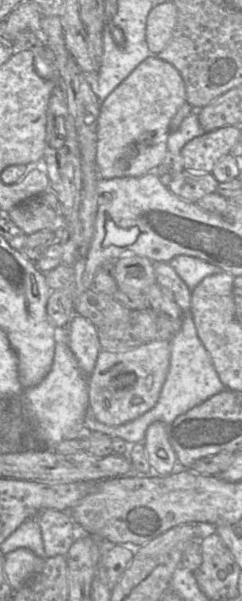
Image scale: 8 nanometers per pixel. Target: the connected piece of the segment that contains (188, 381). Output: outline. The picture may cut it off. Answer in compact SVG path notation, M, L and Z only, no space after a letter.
M187 311L183 313L182 326L179 332L170 341L170 352L171 352L171 356L170 356L169 371L166 380L162 386L159 399L152 409L145 412L138 418L129 421L127 423L118 426L109 426L98 421L95 418L95 416L89 409L89 399L88 399L88 410L84 419L84 427L88 428L92 432L101 432L103 434L106 434L111 438L119 437L129 443L140 443L143 442L145 438L146 430L149 427L149 425L152 424L153 422L161 421L167 425L170 425L178 416L186 413L193 407L201 404L202 402L206 401L210 397L226 389L224 384L221 382L218 373L215 370L215 367L212 363L212 359L208 351L206 350L205 346L201 342L200 338L198 337L191 311Z

